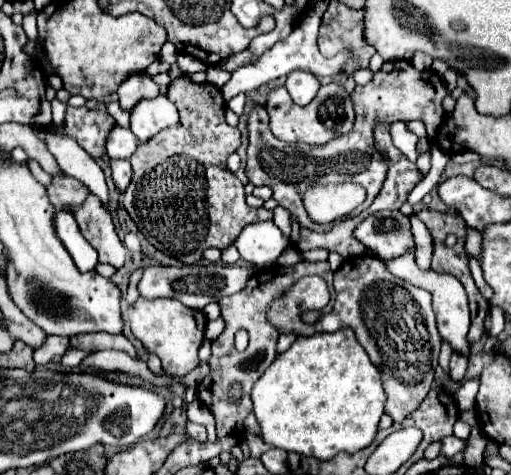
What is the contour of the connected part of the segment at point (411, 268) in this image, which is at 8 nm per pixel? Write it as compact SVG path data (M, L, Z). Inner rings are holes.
M406 252L402 256L396 256L392 260L384 260L386 268L398 276L398 278L404 278L408 280L410 284L418 286L418 288L424 288L428 292L432 292L434 300L434 312L436 312L436 318L438 318L438 330L440 330L440 336L452 346L454 352L462 354L462 356L470 356L470 344L468 344L468 327L467 323L470 323L470 310L468 304L468 297L462 284L452 276L452 274L438 274L434 270L422 270L418 268L416 264L416 258L414 258L414 252Z

